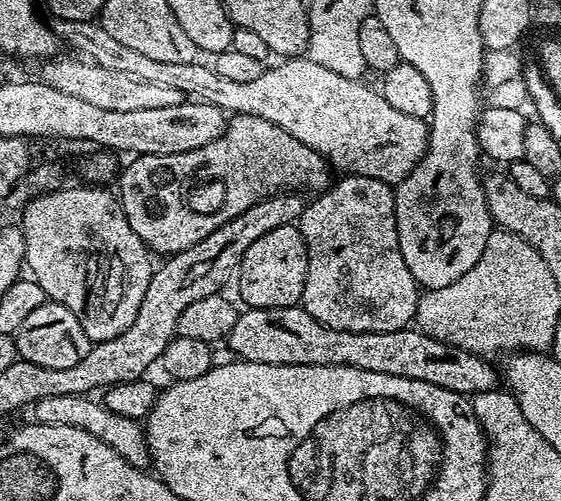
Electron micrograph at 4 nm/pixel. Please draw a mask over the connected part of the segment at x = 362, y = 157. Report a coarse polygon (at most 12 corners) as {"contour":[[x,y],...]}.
{"contour":[[96,21],[51,22],[81,58],[265,117],[333,170],[393,187],[429,122],[379,88],[281,60],[234,83],[158,63]]}

